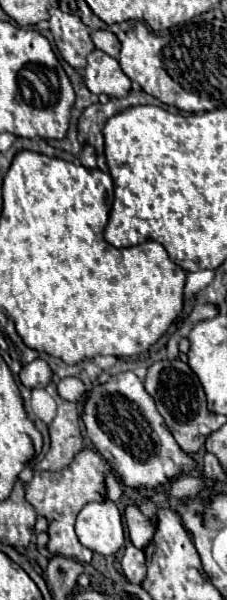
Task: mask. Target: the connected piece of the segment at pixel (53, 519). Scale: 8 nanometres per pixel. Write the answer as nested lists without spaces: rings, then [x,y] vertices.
[[[83,449],[69,467],[61,471],[37,471],[29,483],[23,485],[25,499],[33,505],[35,513],[39,517],[45,517],[49,521],[49,543],[47,551],[51,555],[72,557],[79,559],[81,563],[90,564],[93,553],[79,543],[73,523],[77,513],[83,509],[83,505],[91,501],[103,501],[105,499],[105,481],[103,481],[105,461],[97,451]]]

